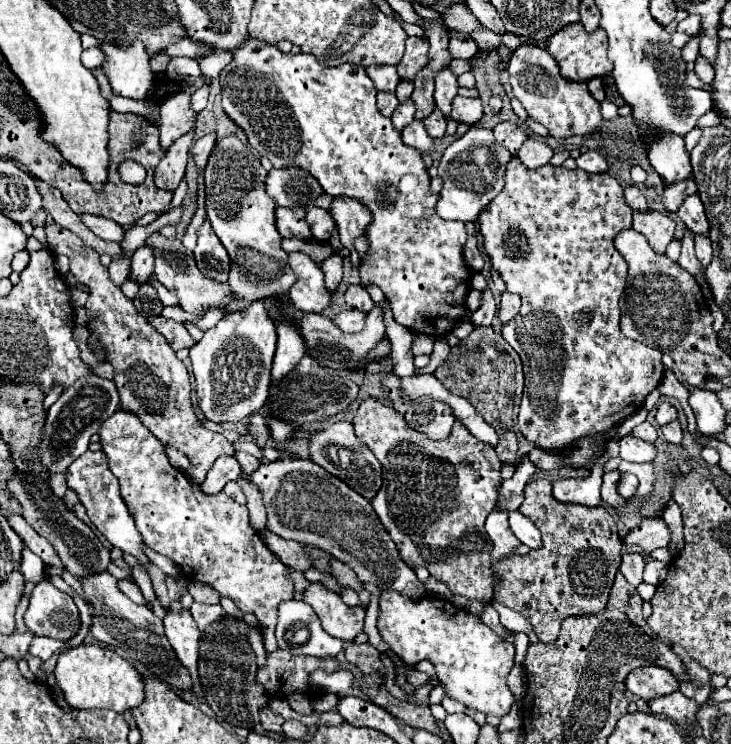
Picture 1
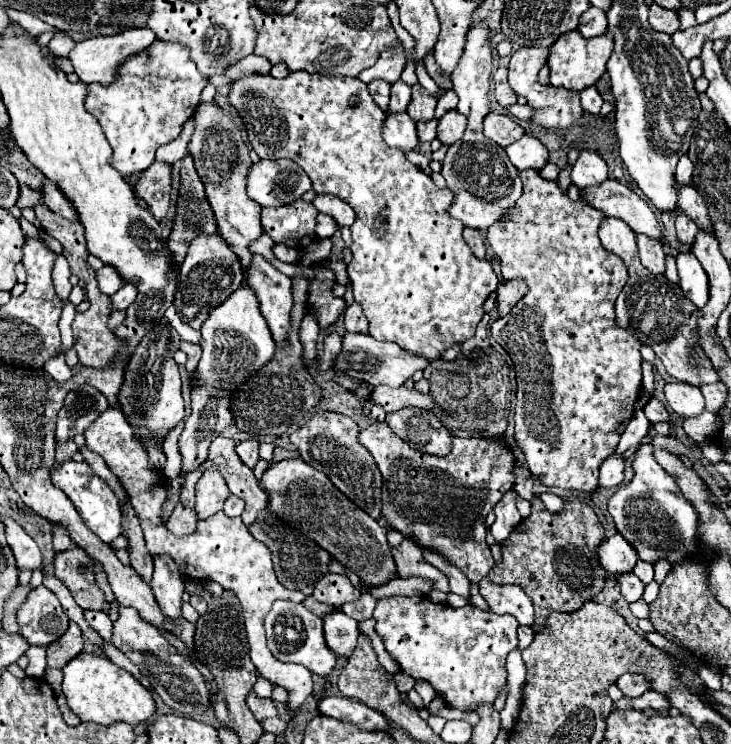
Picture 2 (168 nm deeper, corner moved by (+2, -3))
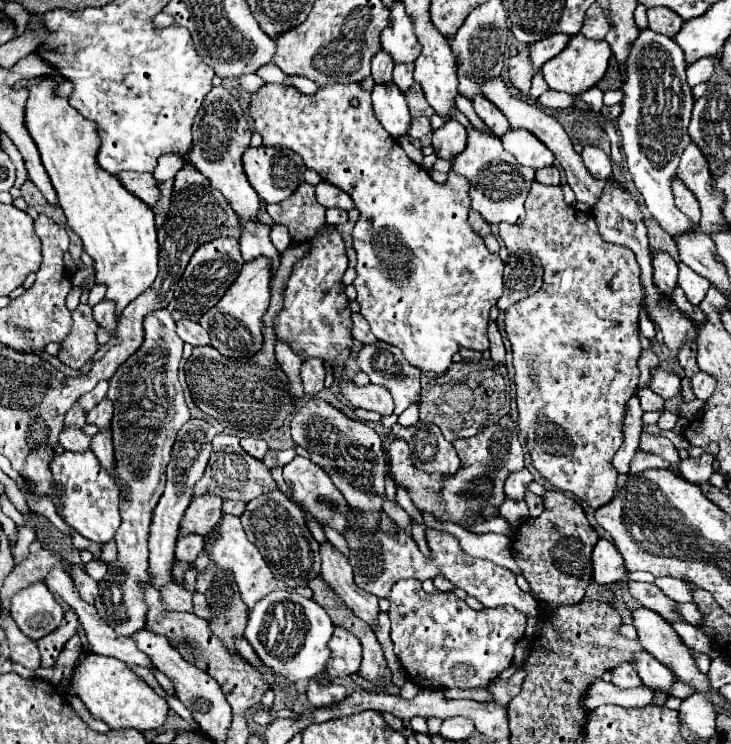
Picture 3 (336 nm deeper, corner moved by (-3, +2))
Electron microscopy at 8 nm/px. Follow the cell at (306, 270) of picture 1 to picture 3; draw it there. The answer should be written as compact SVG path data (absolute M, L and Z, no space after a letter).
M273 225L271 227L271 241L277 247L277 251L283 253L289 247L289 241L291 241L287 227L285 225Z

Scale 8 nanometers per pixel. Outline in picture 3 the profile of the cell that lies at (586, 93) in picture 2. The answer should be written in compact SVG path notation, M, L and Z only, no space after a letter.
M597 87L587 89L587 91L581 95L581 99L583 99L593 111L601 111L601 107L603 107L603 91L597 89Z

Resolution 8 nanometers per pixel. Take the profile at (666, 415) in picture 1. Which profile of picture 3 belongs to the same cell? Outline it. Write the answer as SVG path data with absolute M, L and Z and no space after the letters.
M643 387L643 391L637 389L637 397L639 397L639 403L641 403L643 411L655 411L655 409L663 409L665 407L665 399L655 395L649 387Z

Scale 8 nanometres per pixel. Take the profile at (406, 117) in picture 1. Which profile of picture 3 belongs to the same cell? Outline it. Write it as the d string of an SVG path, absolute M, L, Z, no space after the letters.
M399 63L393 69L393 83L405 93L413 85L413 63Z

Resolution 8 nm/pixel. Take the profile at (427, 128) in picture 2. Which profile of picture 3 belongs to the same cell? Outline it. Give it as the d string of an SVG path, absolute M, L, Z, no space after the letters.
M415 117L415 119L411 119L411 127L407 131L409 137L421 139L427 133L431 133L431 125L429 125L429 119L427 117Z

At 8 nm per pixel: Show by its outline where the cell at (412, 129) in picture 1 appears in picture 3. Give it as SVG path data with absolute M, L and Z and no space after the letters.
M375 83L371 99L373 99L373 111L383 129L393 139L407 135L411 115L407 111L407 99L399 91L399 87L395 87L395 83Z

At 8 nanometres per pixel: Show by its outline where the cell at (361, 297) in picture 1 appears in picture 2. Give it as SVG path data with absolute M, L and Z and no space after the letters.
M352 302L352 304L346 308L344 324L346 324L346 330L348 330L348 332L368 332L368 320L366 320L362 308L360 308L356 302Z

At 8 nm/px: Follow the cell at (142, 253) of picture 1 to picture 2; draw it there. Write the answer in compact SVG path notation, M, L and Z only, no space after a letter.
M126 282L110 300L114 304L114 310L124 310L134 302L136 296L138 296L138 288L132 282Z

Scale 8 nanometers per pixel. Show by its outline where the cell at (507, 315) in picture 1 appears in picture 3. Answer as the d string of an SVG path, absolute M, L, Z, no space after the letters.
M511 253L505 263L505 291L497 307L509 309L513 303L537 293L543 285L543 267L535 255Z

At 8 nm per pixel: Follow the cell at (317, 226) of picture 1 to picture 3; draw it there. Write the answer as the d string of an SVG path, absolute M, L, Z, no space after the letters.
M327 209L327 223L329 225L341 225L347 221L347 211L345 209Z

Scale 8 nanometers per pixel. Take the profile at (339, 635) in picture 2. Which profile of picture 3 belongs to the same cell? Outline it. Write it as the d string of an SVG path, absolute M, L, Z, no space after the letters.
M335 627L335 633L327 643L327 647L331 649L331 657L327 661L327 673L331 677L347 677L359 669L361 647L355 635L343 631L341 627Z

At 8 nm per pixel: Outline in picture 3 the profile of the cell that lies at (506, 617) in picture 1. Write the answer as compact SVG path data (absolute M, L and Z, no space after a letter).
M397 487L396 489L396 502L423 528L425 532L430 531L430 527L427 527L427 525L423 523L421 511L413 505L408 492L402 487Z

